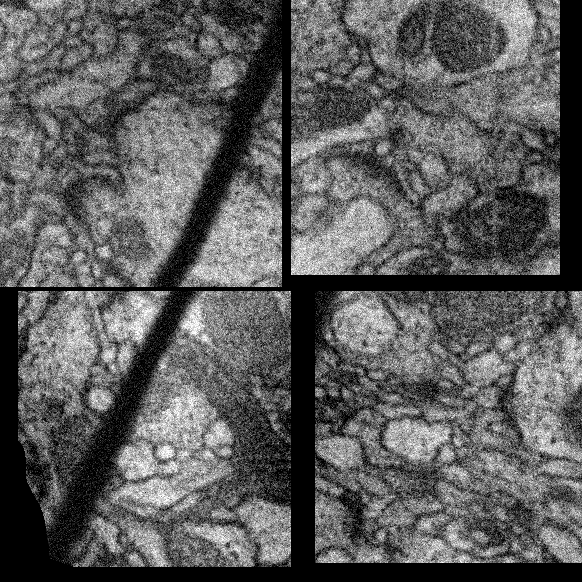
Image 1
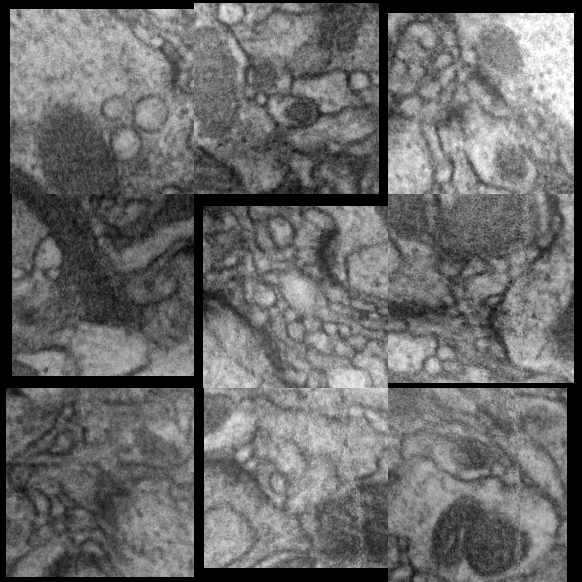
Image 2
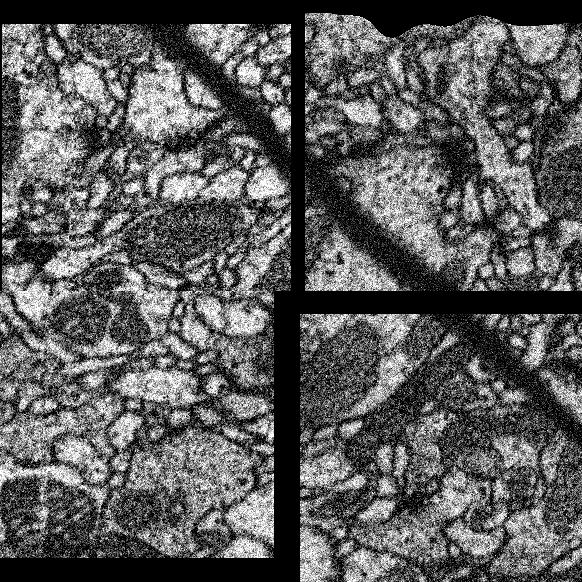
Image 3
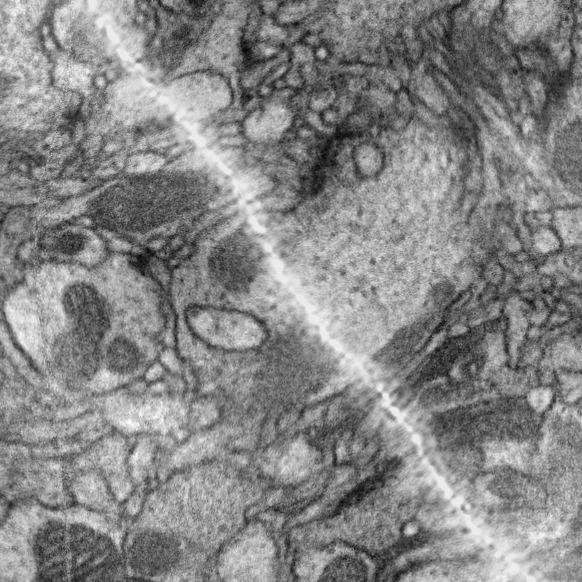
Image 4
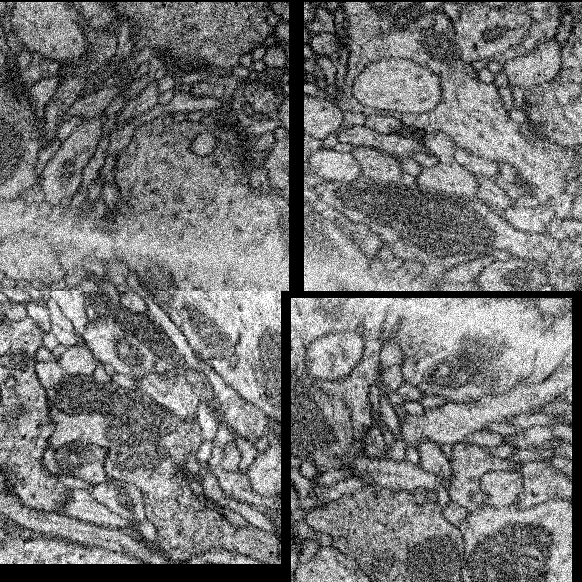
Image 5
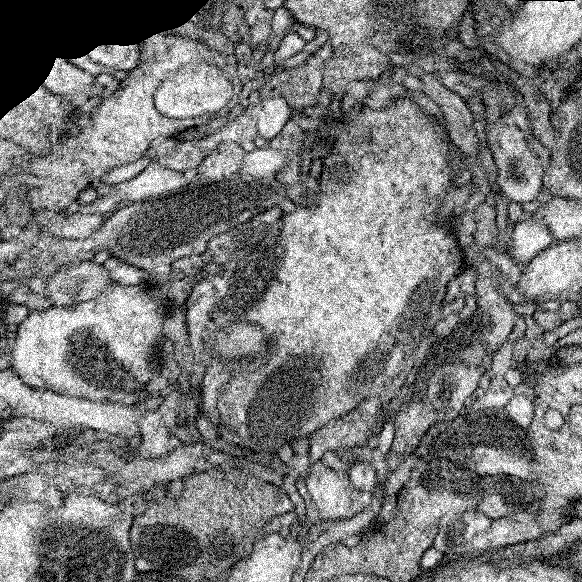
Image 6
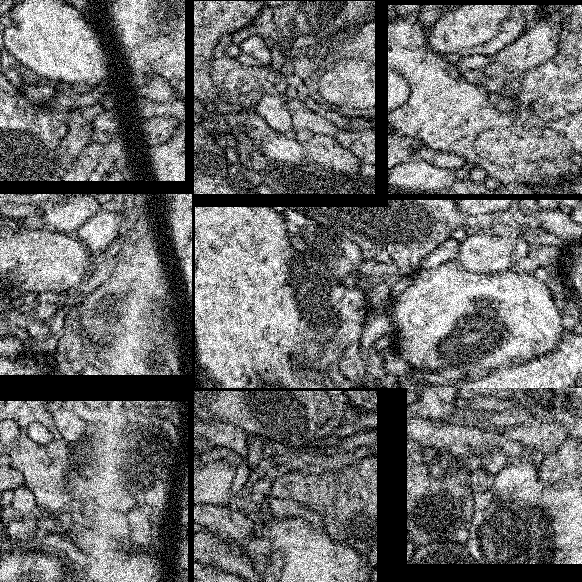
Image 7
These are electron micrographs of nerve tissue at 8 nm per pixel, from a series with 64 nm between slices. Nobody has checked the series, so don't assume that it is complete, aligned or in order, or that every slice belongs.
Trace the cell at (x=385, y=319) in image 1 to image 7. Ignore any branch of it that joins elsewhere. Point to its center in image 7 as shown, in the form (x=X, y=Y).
(x=353, y=84)

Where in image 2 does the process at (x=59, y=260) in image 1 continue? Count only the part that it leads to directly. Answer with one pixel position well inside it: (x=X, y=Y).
(x=409, y=51)

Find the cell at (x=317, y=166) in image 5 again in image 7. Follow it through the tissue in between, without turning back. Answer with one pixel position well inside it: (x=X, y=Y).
(x=277, y=146)

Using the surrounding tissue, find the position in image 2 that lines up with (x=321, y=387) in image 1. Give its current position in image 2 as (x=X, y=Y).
(x=333, y=324)

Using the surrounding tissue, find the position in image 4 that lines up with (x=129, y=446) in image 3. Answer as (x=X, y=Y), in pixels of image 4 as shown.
(x=139, y=487)

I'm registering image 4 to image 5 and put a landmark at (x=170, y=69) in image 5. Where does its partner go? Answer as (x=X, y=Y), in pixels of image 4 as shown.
(x=413, y=62)

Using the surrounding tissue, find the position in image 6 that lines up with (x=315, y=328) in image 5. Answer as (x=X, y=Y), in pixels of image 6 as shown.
(x=262, y=316)

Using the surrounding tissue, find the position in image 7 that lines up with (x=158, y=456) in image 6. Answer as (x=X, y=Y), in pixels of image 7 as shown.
(x=439, y=421)

